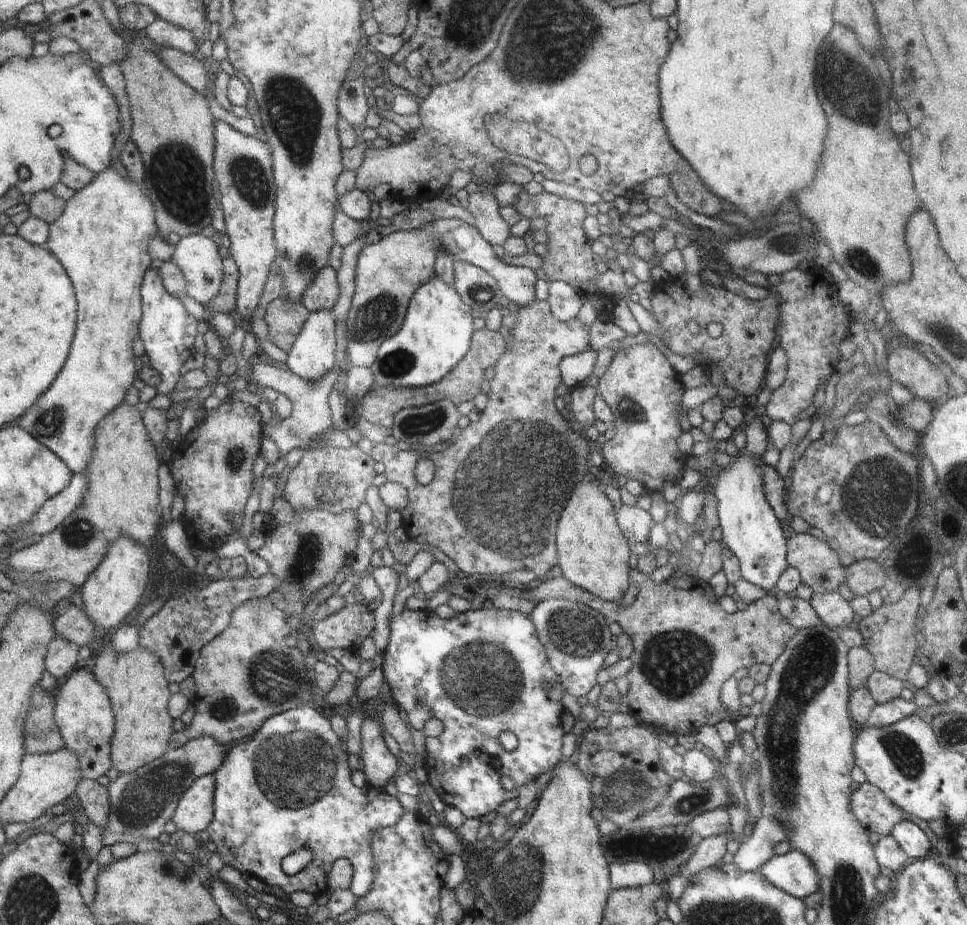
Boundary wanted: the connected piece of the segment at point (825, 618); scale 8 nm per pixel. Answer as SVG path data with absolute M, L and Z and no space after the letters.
M838 591L826 594L813 593L810 604L822 622L832 630L846 628L852 622L853 610Z

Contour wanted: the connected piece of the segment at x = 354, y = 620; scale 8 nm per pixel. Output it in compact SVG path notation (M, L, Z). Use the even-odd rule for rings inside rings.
M345 603L344 608L325 618L314 622L311 629L313 645L331 650L346 650L357 653L364 638L374 630L374 614L370 607L354 603Z

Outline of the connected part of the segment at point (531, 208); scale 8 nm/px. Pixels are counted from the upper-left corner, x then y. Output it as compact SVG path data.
M522 191L518 194L513 207L521 214L522 218L533 219L535 216L543 216L548 221L545 228L548 235L546 246L550 250L542 257L541 267L548 282L567 281L581 295L582 300L586 298L588 302L595 306L600 317L607 310L610 310L615 304L612 298L607 298L606 295L596 295L598 289L592 286L592 279L596 276L596 270L594 270L596 264L593 261L594 251L590 248L590 244L586 242L584 230L582 230L582 218L587 216L584 204L578 204L578 202L564 196L560 197L546 191L537 195Z

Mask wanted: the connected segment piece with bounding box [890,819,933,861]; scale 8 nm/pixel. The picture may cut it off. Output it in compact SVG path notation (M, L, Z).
M904 819L900 821L890 834L894 840L900 845L900 848L906 852L911 860L923 859L928 854L930 841L926 837L926 833L914 821Z

